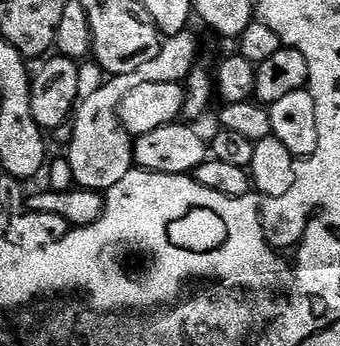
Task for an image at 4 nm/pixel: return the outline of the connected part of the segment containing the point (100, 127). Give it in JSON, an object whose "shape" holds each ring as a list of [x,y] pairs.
{"shape":[[[190,33],[169,37],[161,44],[159,53],[147,64],[140,65],[127,75],[107,78],[92,97],[81,100],[72,116],[74,139],[68,148],[68,158],[72,165],[74,182],[84,190],[105,193],[117,183],[124,181],[128,173],[135,170],[134,139],[124,129],[118,116],[120,105],[132,89],[139,85],[148,85],[152,81],[182,83],[194,70],[198,59],[198,43]]]}

